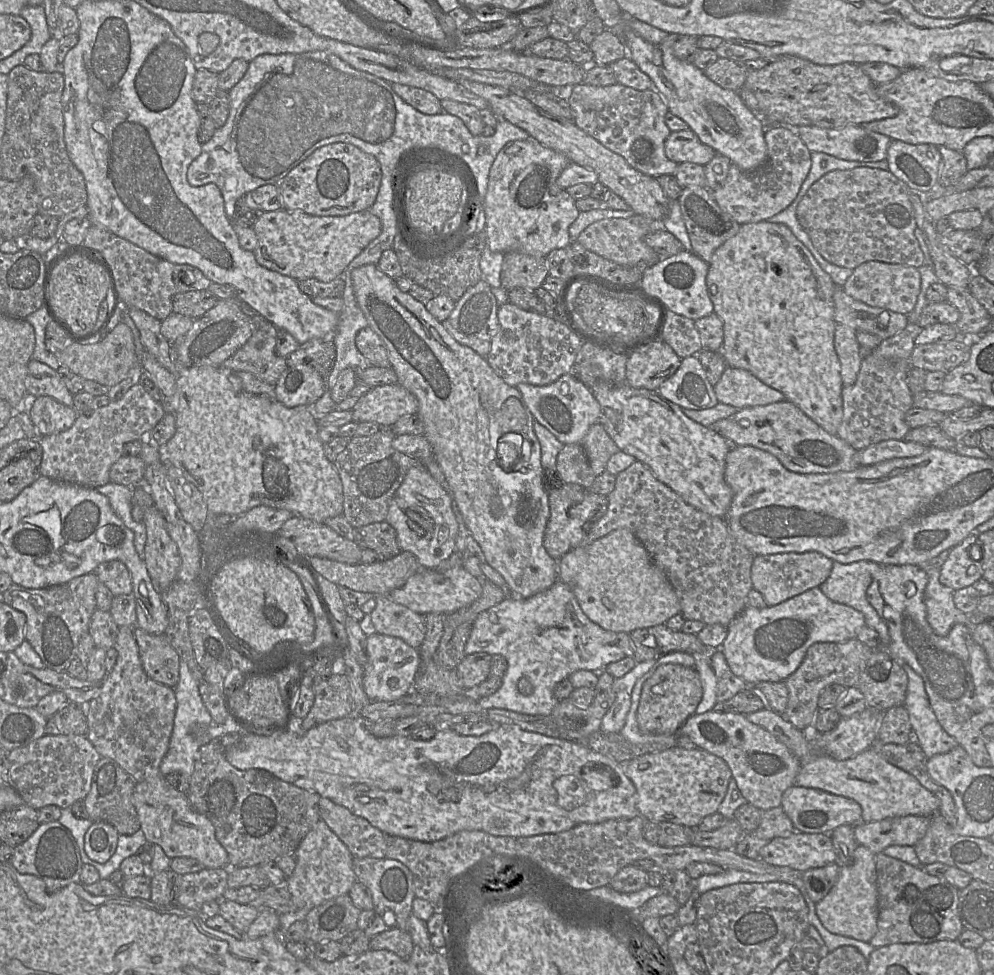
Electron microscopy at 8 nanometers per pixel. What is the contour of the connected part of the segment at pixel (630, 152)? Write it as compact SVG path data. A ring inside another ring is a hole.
M616 83L610 86L577 84L565 91L573 122L606 148L621 155L634 169L657 178L675 175L678 164L667 158L665 140L671 130L665 123L668 106L659 92L639 91Z

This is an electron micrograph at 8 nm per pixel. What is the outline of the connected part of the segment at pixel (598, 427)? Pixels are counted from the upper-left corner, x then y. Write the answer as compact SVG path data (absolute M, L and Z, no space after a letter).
M601 423L591 425L581 444L596 476L606 470L610 457L620 451Z

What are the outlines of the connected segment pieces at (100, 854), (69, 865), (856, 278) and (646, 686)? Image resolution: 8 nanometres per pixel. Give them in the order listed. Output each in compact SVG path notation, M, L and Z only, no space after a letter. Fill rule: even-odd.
M94 822L84 838L87 856L98 863L106 863L117 848L119 833L107 822Z
M59 821L40 824L25 842L14 848L11 864L20 874L41 880L51 894L69 885L80 883L83 866L75 839Z
M868 261L852 271L842 288L846 294L867 305L908 315L918 300L921 276L918 269L911 266Z
M663 664L643 684L637 708L637 723L644 734L676 735L692 715L703 695L703 686L695 668L679 664Z

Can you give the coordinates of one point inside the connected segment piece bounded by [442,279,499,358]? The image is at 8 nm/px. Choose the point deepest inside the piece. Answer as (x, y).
(473, 322)

